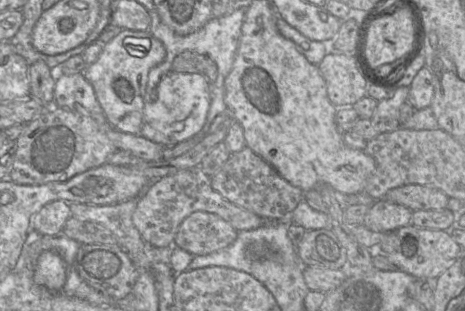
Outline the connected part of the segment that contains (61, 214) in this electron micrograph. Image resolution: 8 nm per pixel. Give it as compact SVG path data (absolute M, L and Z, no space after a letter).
M53 201L46 204L32 218L32 229L41 235L61 234L66 221L71 216L69 203Z

